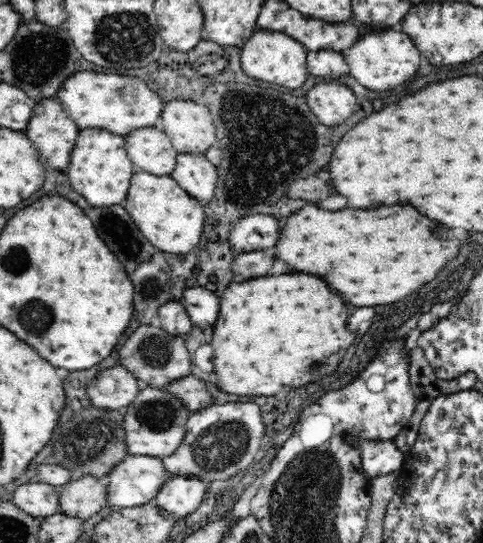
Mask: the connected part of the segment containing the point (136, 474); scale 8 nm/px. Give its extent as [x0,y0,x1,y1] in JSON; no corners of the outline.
[104,455,170,509]

